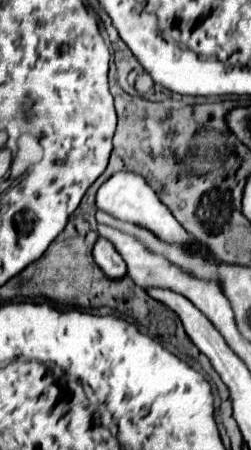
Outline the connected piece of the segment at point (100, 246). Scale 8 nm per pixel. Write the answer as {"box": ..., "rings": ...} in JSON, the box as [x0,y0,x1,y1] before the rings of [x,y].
{"box":[94,239,126,279],"rings":[[[106,239],[96,241],[96,245],[94,245],[94,261],[106,273],[106,277],[110,277],[110,279],[126,277],[124,259],[116,253],[116,249]]]}

